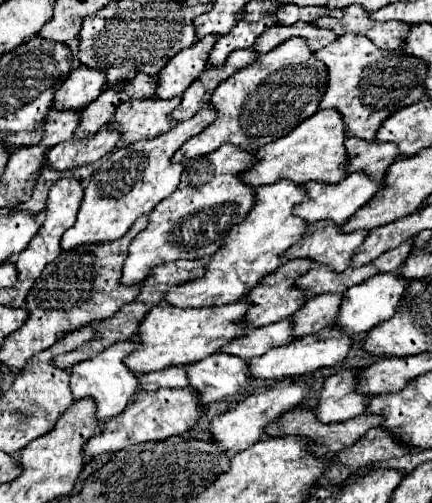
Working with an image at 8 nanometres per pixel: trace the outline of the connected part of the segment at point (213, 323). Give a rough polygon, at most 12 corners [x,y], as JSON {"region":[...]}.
{"region":[[247,302],[159,304],[137,328],[131,372],[203,360],[243,336]]}

